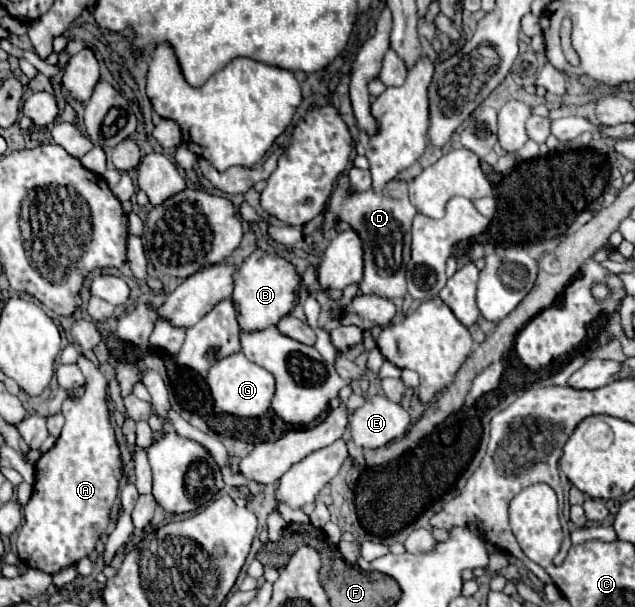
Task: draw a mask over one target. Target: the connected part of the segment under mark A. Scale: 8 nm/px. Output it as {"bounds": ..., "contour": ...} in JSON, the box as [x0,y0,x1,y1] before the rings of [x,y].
{"bounds":[17,357,123,575],"contour":[[[85,357],[77,365],[87,379],[85,393],[63,403],[63,431],[57,443],[35,463],[33,495],[23,507],[23,525],[17,537],[21,561],[51,575],[93,551],[109,523],[109,511],[117,499],[117,487],[123,475],[121,453],[109,423],[107,379]]]}

